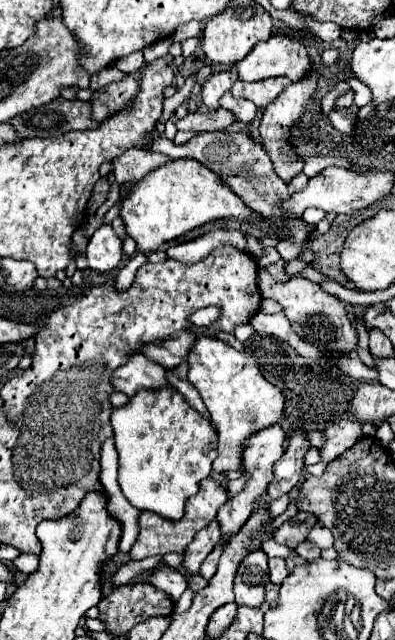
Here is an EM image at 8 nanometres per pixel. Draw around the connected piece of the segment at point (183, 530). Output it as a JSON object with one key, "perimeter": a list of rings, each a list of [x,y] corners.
{"perimeter":[[[208,477],[208,479],[200,481],[200,491],[192,499],[188,499],[184,517],[180,521],[168,521],[168,519],[160,519],[160,515],[152,515],[150,511],[140,511],[140,535],[136,537],[136,543],[130,551],[130,557],[134,561],[140,561],[140,559],[146,559],[152,555],[166,555],[172,551],[182,553],[188,547],[188,543],[194,539],[194,535],[216,517],[216,511],[226,501],[228,501],[226,489],[216,479]]]}

